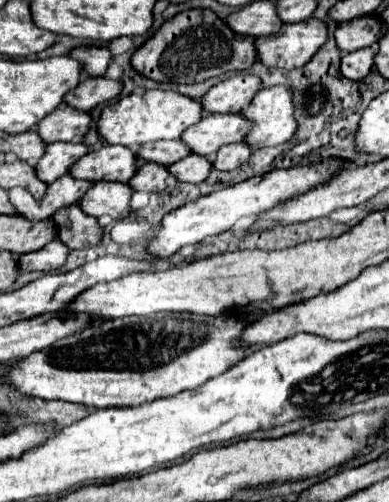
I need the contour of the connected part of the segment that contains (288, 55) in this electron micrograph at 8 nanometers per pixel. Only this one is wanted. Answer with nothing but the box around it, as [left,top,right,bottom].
[256,17,326,69]

